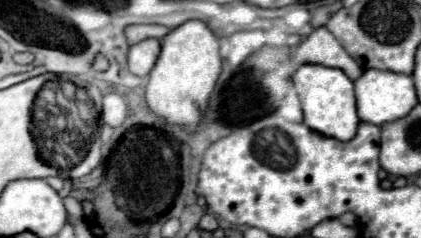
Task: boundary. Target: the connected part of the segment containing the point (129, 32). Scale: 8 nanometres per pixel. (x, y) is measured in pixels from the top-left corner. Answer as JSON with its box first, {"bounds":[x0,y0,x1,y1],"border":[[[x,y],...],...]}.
{"bounds":[125,24,169,44],"border":[[[133,24],[133,26],[127,26],[125,28],[125,38],[135,44],[135,42],[141,42],[145,38],[157,38],[161,40],[165,34],[169,32],[169,28],[165,26],[153,26],[153,24]]]}

